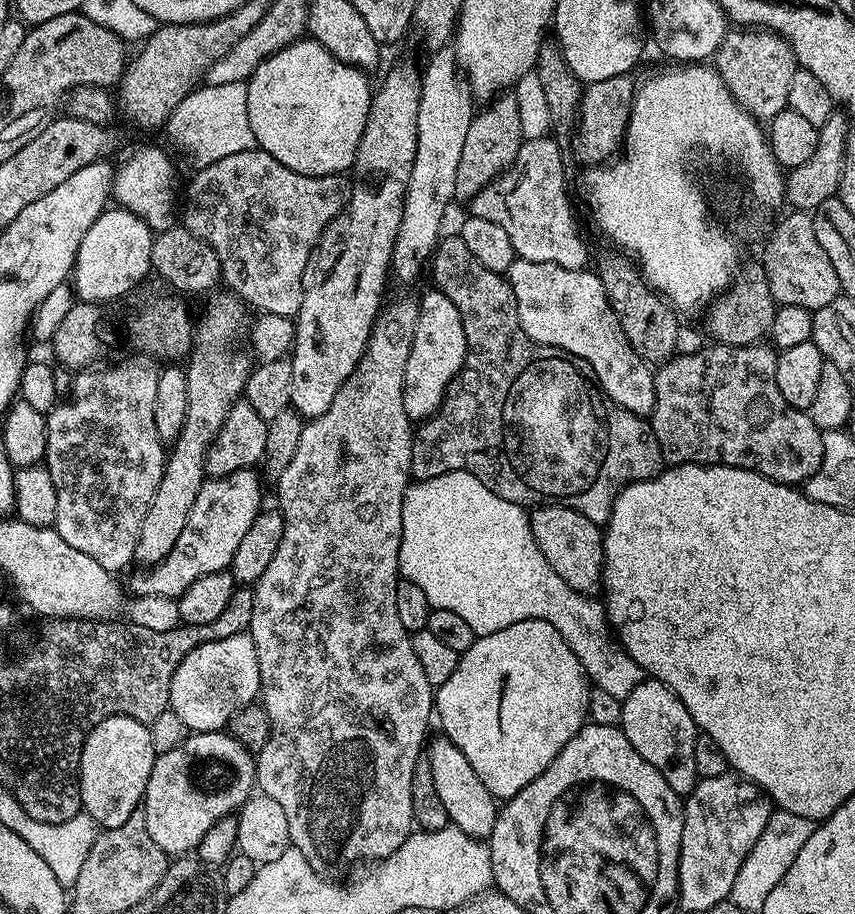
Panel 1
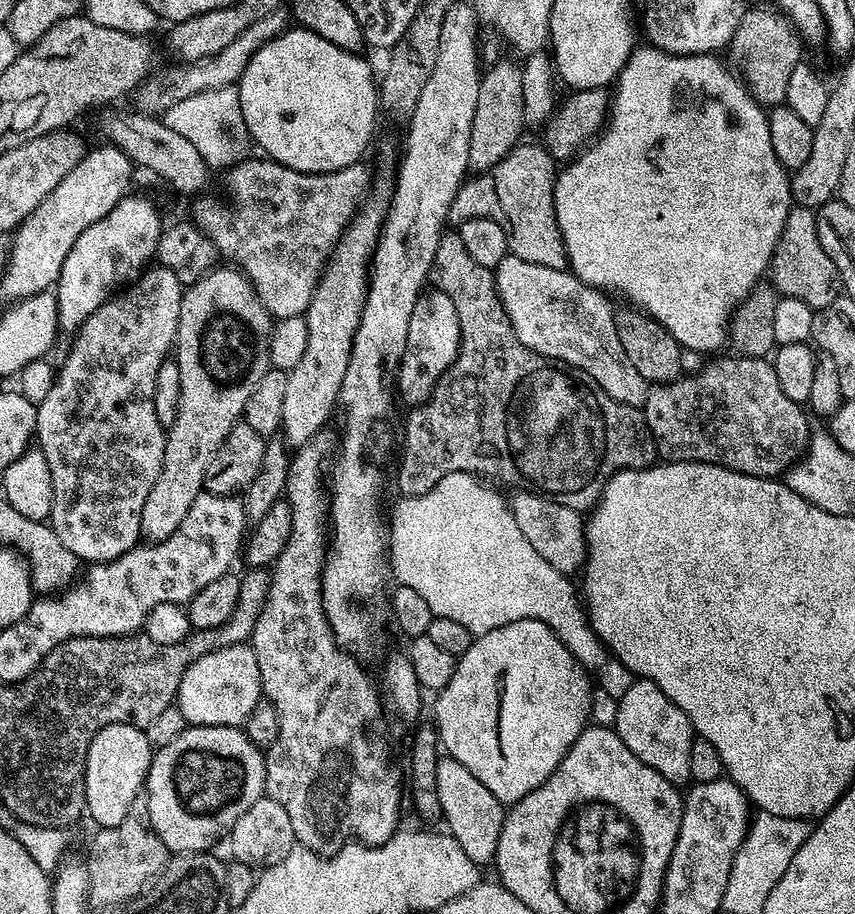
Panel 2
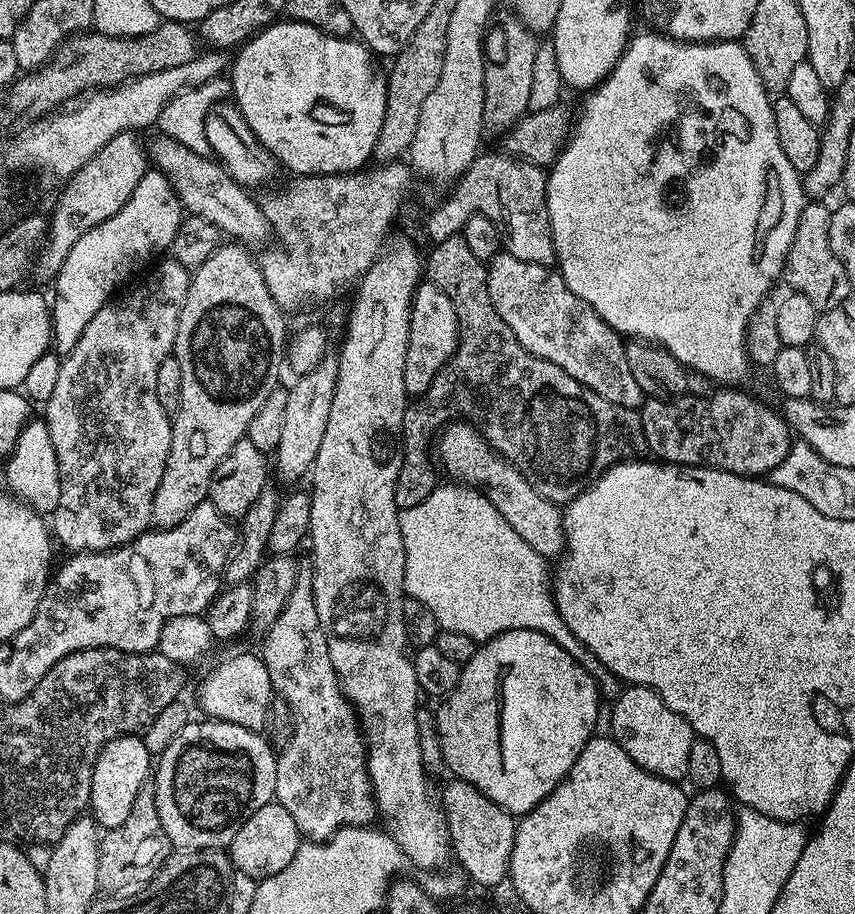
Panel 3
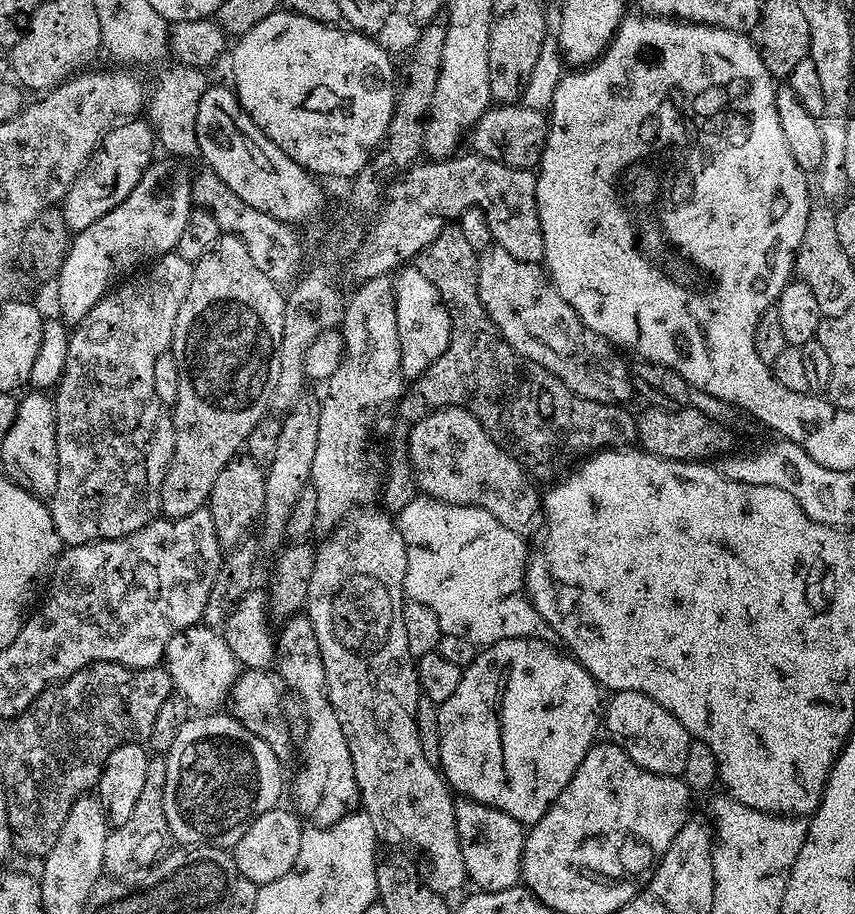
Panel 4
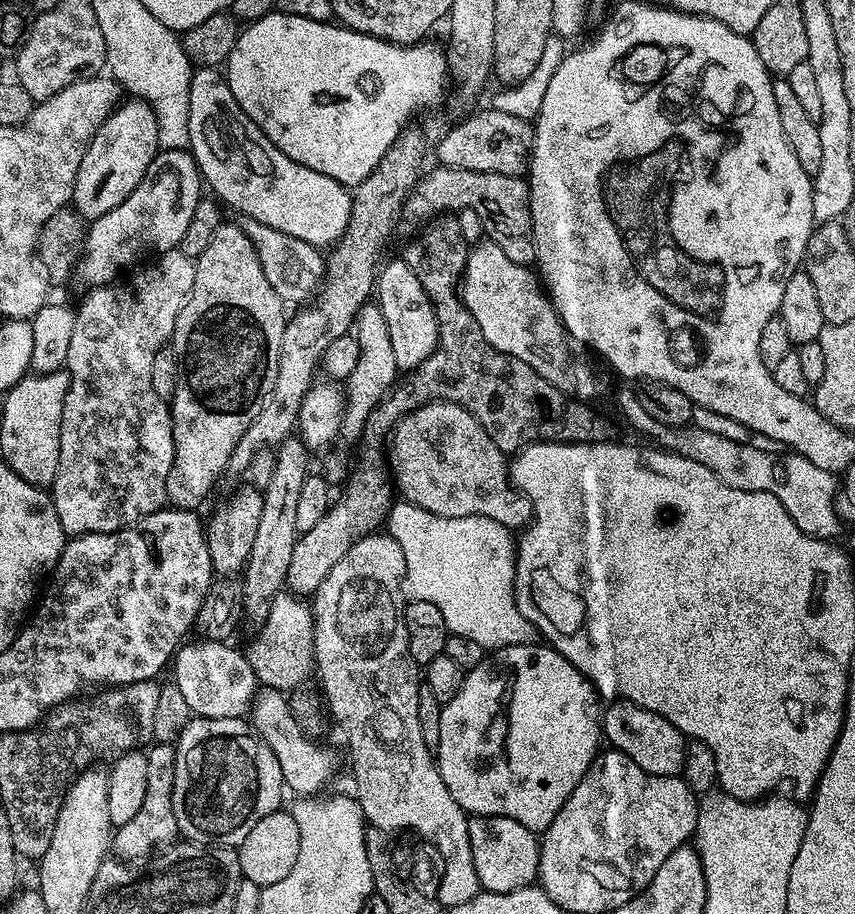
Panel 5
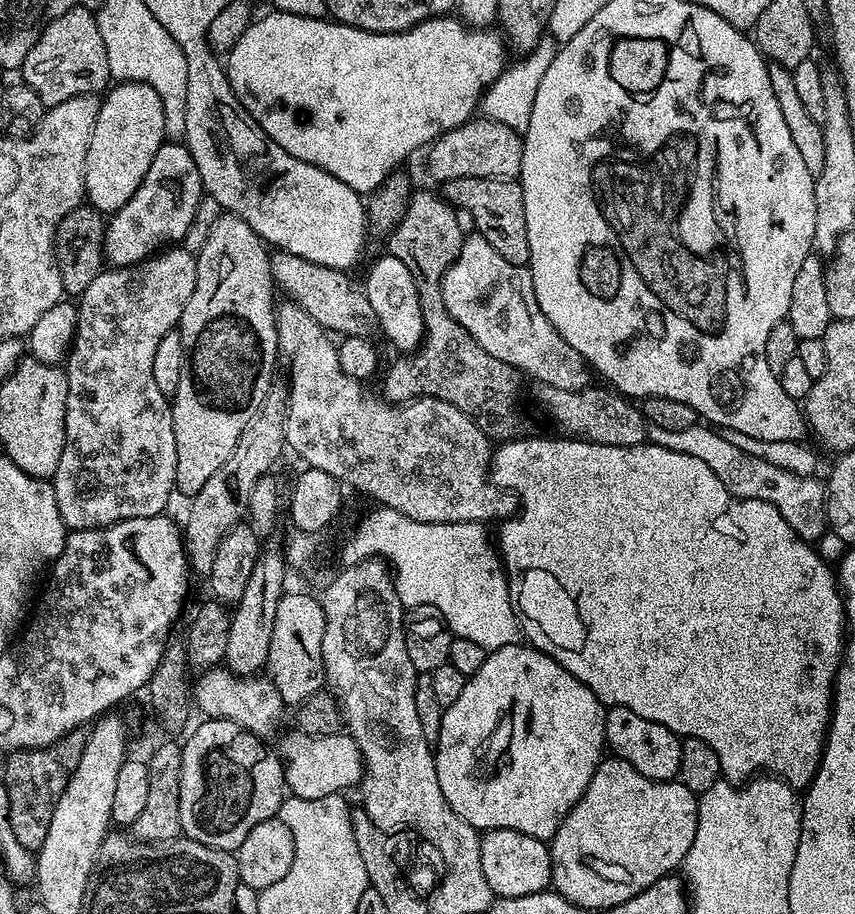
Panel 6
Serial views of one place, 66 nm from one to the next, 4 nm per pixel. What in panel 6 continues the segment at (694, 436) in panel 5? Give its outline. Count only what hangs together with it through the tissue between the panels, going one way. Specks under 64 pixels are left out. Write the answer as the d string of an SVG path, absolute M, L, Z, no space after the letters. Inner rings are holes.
M697 422L686 430L662 430L662 426L648 426L648 440L662 446L666 450L674 450L682 454L690 454L690 458L702 458L714 474L722 482L722 486L739 500L761 500L770 502L786 518L788 525L809 542L816 542L823 532L826 532L826 488L823 483L816 481L815 475L797 476L762 458L755 457L740 450L733 443L726 442L719 430Z

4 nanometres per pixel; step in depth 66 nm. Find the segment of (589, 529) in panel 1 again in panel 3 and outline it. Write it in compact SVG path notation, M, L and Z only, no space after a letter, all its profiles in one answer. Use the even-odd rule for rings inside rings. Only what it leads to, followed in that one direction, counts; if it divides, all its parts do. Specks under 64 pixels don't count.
M449 422L439 429L439 436L440 445L437 448L435 445L434 452L438 457L439 467L440 464L444 467L444 472L448 475L445 477L449 481L483 492L485 498L498 510L498 514L502 514L506 522L514 526L518 538L525 540L540 556L559 557L565 551L564 513L561 505L538 494L535 486L505 456L498 455L489 446L484 435L474 425L467 422Z

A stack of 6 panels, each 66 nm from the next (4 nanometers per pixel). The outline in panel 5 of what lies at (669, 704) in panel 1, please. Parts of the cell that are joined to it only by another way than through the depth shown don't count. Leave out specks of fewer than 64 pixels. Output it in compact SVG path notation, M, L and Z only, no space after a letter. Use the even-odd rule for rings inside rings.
M617 699L603 709L602 736L613 749L625 752L631 760L638 762L642 770L655 776L680 776L684 770L684 745L686 738L666 718L646 710L640 704Z

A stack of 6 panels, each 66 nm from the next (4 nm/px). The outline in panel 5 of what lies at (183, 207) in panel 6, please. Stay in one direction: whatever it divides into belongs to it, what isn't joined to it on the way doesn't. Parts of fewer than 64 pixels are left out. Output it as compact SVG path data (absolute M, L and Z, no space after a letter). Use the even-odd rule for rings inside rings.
M166 148L157 152L154 162L150 162L142 182L138 182L130 198L114 206L110 214L102 214L87 225L78 280L80 276L81 282L88 284L89 289L101 288L139 265L143 256L151 257L179 249L182 234L186 234L186 225L194 215L194 206L198 206L202 198L201 193L196 193L195 186L188 184L188 164L190 168L187 151Z

